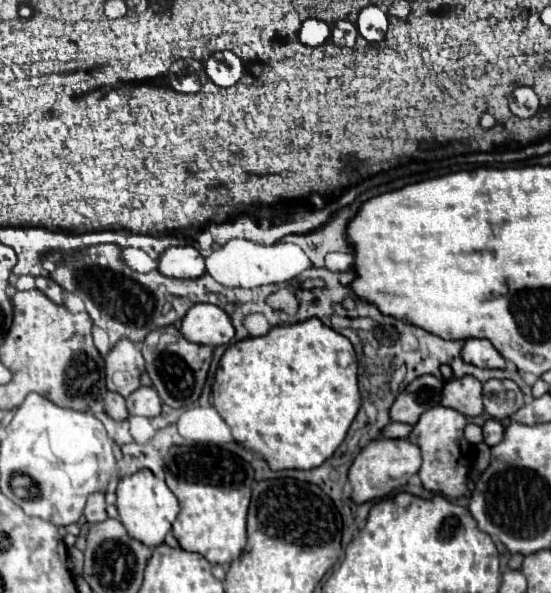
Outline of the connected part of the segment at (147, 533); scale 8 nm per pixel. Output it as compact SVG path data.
M149 469L137 471L119 481L115 505L119 509L119 517L127 533L137 541L145 543L147 547L157 547L157 543L163 543L165 535L171 531L171 525L179 513L177 497L169 491L165 481L157 479Z

